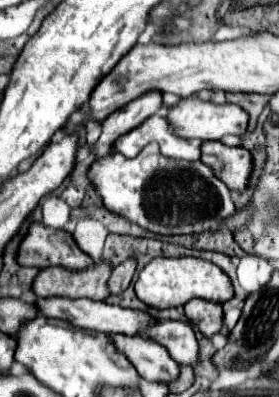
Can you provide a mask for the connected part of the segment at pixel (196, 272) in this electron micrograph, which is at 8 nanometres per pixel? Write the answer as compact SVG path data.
M154 258L136 280L136 296L152 306L152 308L178 308L184 306L192 298L214 300L218 304L228 302L234 296L234 288L230 278L224 274L222 268L214 266L212 262L198 260L198 258Z

